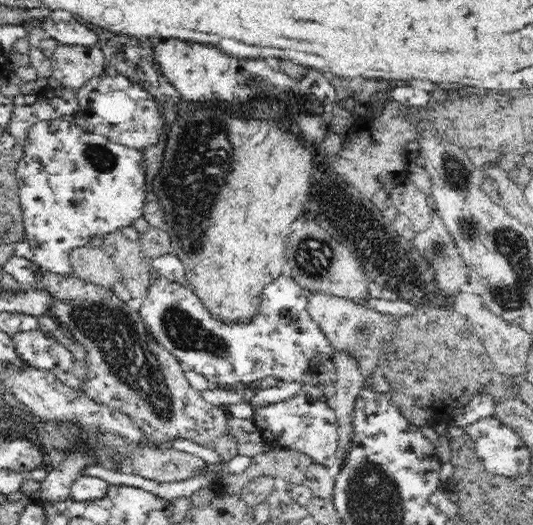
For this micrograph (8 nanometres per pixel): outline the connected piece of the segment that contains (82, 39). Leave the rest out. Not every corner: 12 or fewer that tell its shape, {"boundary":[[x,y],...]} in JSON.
{"boundary":[[77,21],[41,27],[61,45],[93,47],[98,32]]}

